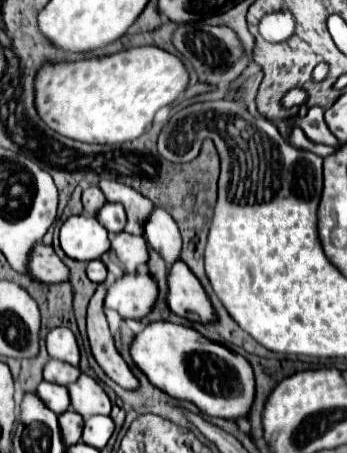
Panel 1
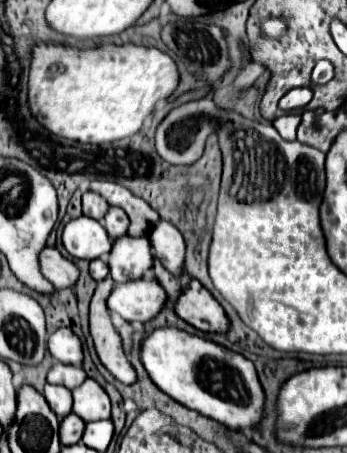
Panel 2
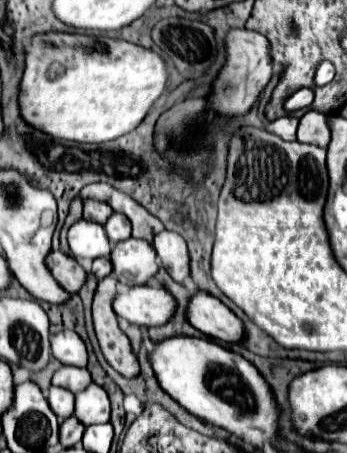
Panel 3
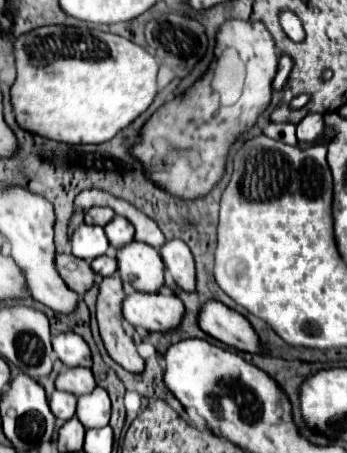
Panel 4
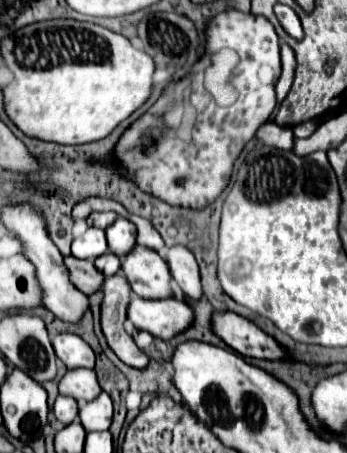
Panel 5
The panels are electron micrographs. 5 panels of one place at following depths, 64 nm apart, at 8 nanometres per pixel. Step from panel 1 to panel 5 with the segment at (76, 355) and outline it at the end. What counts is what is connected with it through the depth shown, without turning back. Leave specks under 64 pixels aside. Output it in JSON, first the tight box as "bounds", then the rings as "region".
{"bounds":[52,332,94,368],"region":[[[64,332],[52,340],[56,356],[68,368],[94,368],[94,352],[92,348],[76,334]]]}

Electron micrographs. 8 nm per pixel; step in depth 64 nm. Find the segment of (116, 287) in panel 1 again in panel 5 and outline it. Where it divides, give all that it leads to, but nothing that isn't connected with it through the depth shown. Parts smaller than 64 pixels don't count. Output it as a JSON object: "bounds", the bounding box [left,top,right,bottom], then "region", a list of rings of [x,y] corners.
{"bounds":[128,296,192,340],"region":[[[132,296],[128,304],[128,320],[138,330],[146,330],[152,336],[160,336],[164,340],[188,328],[192,318],[192,308],[186,302],[176,300],[174,296],[164,300],[146,300]]]}

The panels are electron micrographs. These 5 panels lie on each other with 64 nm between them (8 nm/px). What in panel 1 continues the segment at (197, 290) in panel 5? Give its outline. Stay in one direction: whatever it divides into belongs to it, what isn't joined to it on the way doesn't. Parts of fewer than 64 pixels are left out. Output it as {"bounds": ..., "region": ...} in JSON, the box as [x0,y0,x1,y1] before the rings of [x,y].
{"bounds":[144,206,182,266],"region":[[[154,206],[144,224],[144,238],[170,266],[180,258],[182,238],[174,218],[160,206]]]}

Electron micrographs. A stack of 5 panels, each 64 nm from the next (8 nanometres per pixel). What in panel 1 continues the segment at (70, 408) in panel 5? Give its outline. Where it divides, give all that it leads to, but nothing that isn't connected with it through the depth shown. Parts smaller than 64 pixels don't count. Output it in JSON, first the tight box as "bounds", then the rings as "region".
{"bounds":[36,380,70,414],"region":[[[42,380],[42,382],[38,384],[36,396],[38,396],[54,414],[62,414],[62,412],[66,412],[68,406],[70,406],[68,390],[66,390],[66,386],[60,386],[60,384],[52,384],[52,382]]]}

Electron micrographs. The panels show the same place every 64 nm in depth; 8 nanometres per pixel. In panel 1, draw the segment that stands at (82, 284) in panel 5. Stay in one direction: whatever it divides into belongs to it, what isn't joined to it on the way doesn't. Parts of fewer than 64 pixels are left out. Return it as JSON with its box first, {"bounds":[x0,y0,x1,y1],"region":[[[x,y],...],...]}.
{"bounds":[28,244,68,284],"region":[[[36,244],[28,254],[28,272],[36,280],[44,280],[46,284],[56,284],[60,280],[68,280],[68,268],[56,256],[52,246]]]}

